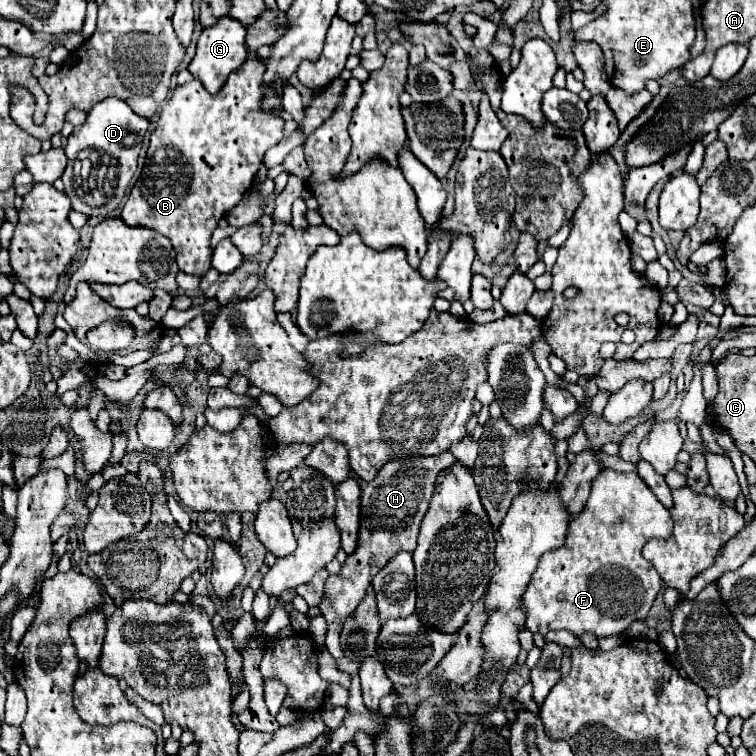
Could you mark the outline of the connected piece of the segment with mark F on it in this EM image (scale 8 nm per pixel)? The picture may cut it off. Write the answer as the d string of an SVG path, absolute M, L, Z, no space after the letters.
M601 470L591 482L591 496L585 504L585 510L569 522L563 548L559 548L559 552L545 554L533 572L531 588L527 588L527 596L523 596L523 604L527 604L527 630L541 636L551 630L569 630L575 636L583 632L609 636L623 634L635 620L645 620L663 582L653 564L641 556L641 550L651 538L667 538L671 528L673 520L669 510L657 500L637 472L619 474L615 470Z

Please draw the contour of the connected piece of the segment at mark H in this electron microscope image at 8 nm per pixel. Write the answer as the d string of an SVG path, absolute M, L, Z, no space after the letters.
M443 452L439 456L421 456L421 464L417 458L403 458L403 460L391 460L385 464L385 468L379 472L379 476L371 484L363 484L363 496L361 496L361 508L363 508L363 520L361 520L361 532L359 532L359 546L355 554L347 556L345 564L341 566L341 572L337 576L329 576L325 582L325 598L319 602L319 610L323 618L327 620L327 638L325 648L329 654L337 660L343 656L341 644L339 644L339 632L343 628L343 622L349 614L355 612L359 602L363 600L371 578L387 564L391 556L399 550L413 552L417 546L417 534L421 520L427 512L429 500L435 490L437 474L449 466L453 466L457 460L451 452Z

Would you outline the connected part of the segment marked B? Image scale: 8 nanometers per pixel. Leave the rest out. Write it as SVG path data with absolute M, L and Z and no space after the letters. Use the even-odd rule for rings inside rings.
M251 54L215 96L197 80L177 86L151 132L145 168L121 210L121 220L167 236L185 274L203 276L211 268L213 230L251 190L263 154L283 138L283 120L259 112L261 80L263 60Z

